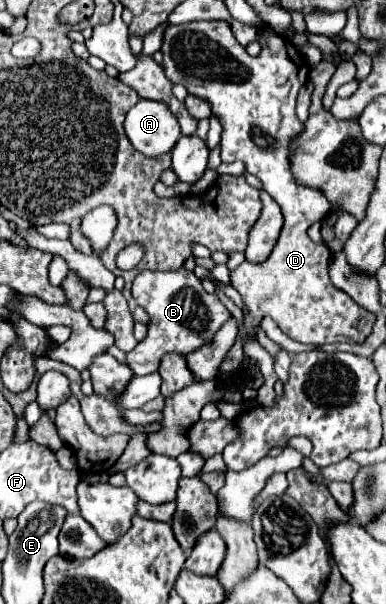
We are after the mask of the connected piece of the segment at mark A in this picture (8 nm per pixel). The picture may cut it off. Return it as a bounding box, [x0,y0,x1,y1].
[125,98,181,156]

